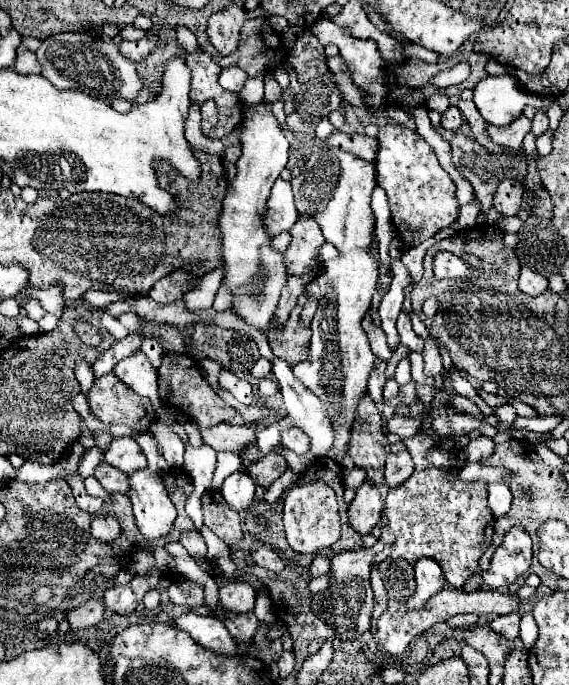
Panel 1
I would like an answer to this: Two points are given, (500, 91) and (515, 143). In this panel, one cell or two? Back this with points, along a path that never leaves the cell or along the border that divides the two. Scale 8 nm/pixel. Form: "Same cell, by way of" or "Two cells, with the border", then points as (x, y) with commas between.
Two cells, with the border (487, 123), (498, 126), (505, 126), (506, 124), (510, 124), (510, 122), (513, 122), (516, 118), (519, 118), (523, 115)

